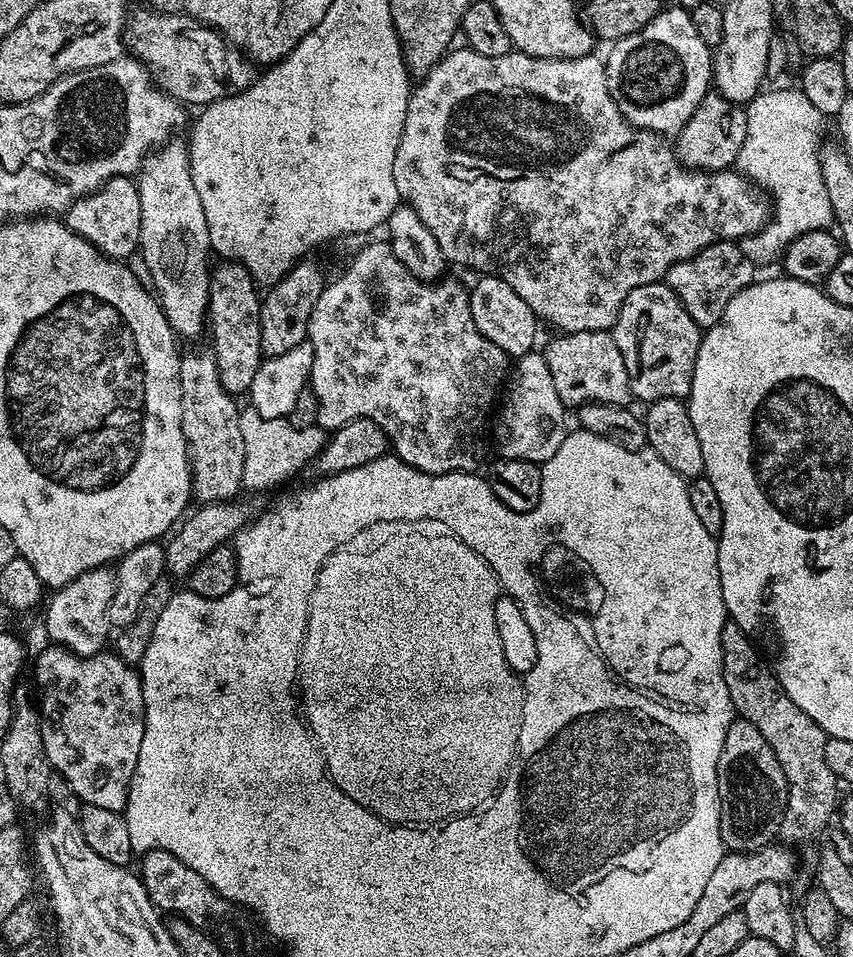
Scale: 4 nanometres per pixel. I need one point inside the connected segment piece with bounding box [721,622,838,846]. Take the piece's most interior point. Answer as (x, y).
(756, 695)

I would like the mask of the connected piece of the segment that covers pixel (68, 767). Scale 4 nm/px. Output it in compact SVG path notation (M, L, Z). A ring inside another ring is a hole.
M47 647L36 656L36 684L40 687L38 707L42 726L42 746L46 746L46 758L52 763L53 769L59 776L66 778L66 782L70 782L74 794L81 802L123 813L124 808L128 805L128 791L132 785L132 779L136 776L138 750L142 750L142 734L144 733L144 683L140 680L139 671L112 650L96 652L92 656L76 656L67 648Z

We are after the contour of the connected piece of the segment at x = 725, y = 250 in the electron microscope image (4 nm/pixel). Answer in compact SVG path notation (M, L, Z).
M716 240L710 246L698 250L690 258L682 262L674 262L664 274L663 283L674 292L678 302L686 308L686 314L694 318L694 322L702 330L715 326L718 318L730 306L730 298L753 283L758 272L757 265L740 249L739 243L731 240Z

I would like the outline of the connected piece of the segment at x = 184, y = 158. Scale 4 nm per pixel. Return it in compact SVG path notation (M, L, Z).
M179 140L169 141L159 150L149 153L141 165L138 174L139 202L142 205L142 226L140 227L140 256L152 280L151 287L167 327L184 338L194 338L205 331L207 323L209 282L211 267L208 256L212 251L209 246L209 228L206 226L206 214L199 201L198 190L194 187L193 174L190 170L187 145Z

